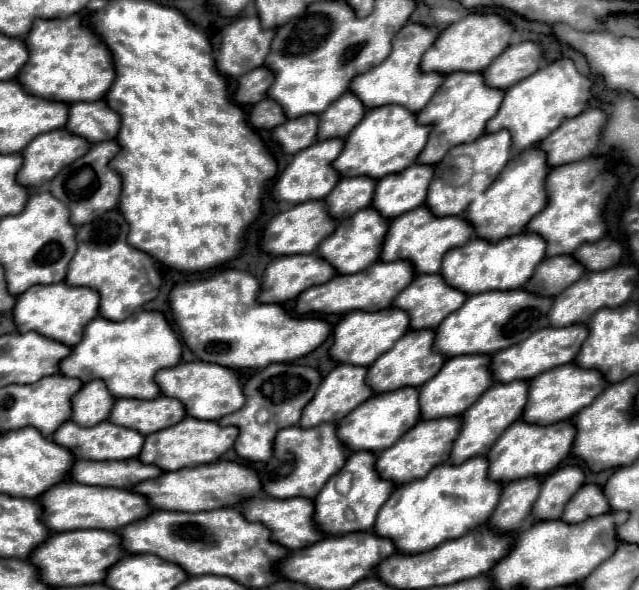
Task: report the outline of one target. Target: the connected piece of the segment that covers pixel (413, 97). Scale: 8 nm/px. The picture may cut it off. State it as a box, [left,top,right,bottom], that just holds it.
[349,24,443,112]

